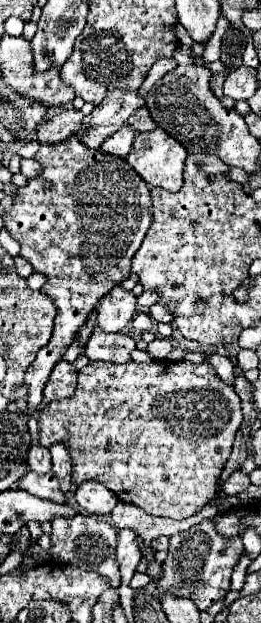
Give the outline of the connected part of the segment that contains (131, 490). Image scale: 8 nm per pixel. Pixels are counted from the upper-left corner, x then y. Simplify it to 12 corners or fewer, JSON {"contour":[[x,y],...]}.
{"contour":[[90,361],[38,417],[72,483],[186,519],[242,423],[210,363]]}

